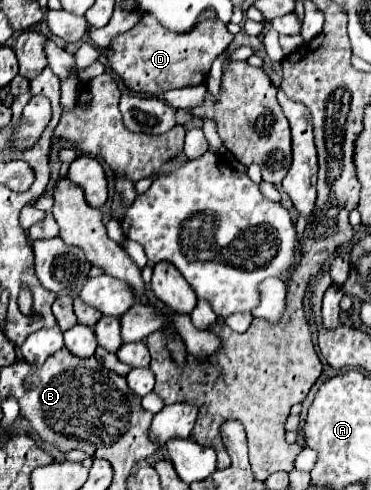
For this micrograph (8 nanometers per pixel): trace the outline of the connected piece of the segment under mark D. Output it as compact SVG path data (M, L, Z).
M144 16L132 30L116 34L110 40L108 44L110 54L106 58L110 68L124 80L128 90L140 92L140 94L156 94L156 92L166 92L170 88L186 88L186 86L202 84L210 72L212 62L230 46L232 40L234 36L228 32L226 24L222 22L200 22L190 32L178 34L178 32L166 30L158 20L152 20L152 16Z

